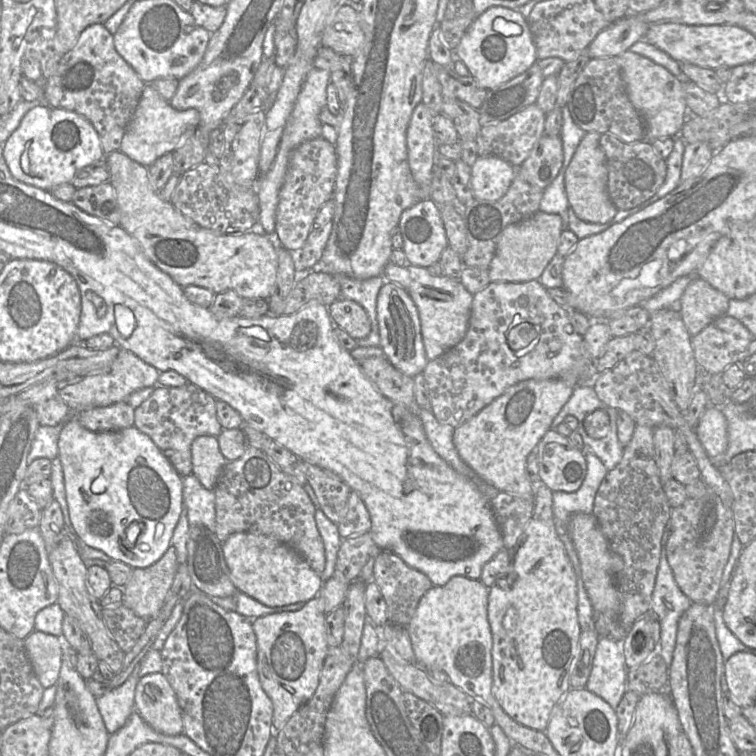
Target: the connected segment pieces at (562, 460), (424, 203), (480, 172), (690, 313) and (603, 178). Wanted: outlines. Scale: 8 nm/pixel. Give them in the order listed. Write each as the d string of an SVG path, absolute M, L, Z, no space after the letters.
M550 428L536 447L539 476L551 491L576 492L587 471L585 454Z
M431 198L421 200L413 207L404 210L398 227L403 237L402 251L412 266L427 268L437 263L444 249L449 246L439 205Z
M479 156L471 171L474 198L485 201L501 199L516 176L516 168L496 156Z
M696 277L680 299L680 314L689 334L700 333L715 319L725 315L730 299L705 280Z
M597 132L585 134L565 173L565 189L570 207L579 219L596 224L611 221L618 211L608 194L607 162L599 142L600 137L601 134Z

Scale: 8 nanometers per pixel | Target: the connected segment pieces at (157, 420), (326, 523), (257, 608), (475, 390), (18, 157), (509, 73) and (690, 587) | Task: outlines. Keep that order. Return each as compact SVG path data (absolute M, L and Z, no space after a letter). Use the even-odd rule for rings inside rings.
M191 382L181 387L156 385L152 395L135 409L134 426L148 435L177 473L185 477L192 474L191 444L193 440L203 435L217 437L223 431L217 419L216 402L217 399Z
M315 508L315 522L325 549L325 568L320 574L323 582L329 580L335 573L338 551L342 542L337 524L330 521L321 509Z
M237 591L229 597L216 597L208 596L215 604L227 611L236 612L248 619L250 621L255 620L258 617L281 613L281 612L294 612L302 609L306 602L297 602L294 604L289 604L279 607L269 607L261 604L257 600L251 598L250 596Z
M539 279L490 282L473 295L471 316L463 340L440 357L428 361L423 376L430 396L431 412L440 424L457 428L521 381L561 378L572 387L588 382L593 362L584 352L583 336L576 333L571 325L569 312L549 296Z
M43 103L25 114L19 127L4 143L3 157L16 180L50 191L57 185L71 183L78 170L104 159L104 152L89 120L76 112Z
M493 6L477 16L455 50L478 84L491 90L528 70L538 61L527 19L517 10Z
M707 489L706 494L702 497L687 498L681 506L671 509L670 536L666 547L667 561L673 571L677 585L692 603L707 606L715 603L734 536L735 529L731 506L724 504L722 499L710 489Z

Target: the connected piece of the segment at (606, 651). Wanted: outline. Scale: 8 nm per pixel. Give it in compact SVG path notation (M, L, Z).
M600 637L585 687L616 709L627 691L627 671L621 642Z

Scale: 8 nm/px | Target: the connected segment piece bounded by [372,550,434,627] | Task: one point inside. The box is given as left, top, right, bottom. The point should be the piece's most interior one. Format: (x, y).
(402, 587)

